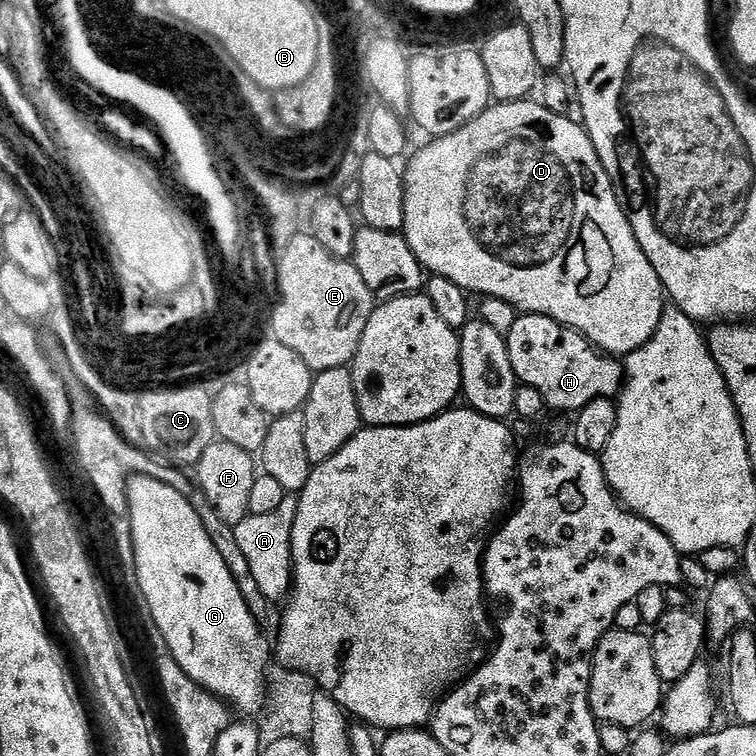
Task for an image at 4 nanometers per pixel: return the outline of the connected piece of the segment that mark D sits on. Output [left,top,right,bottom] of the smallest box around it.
[402,98,666,358]

